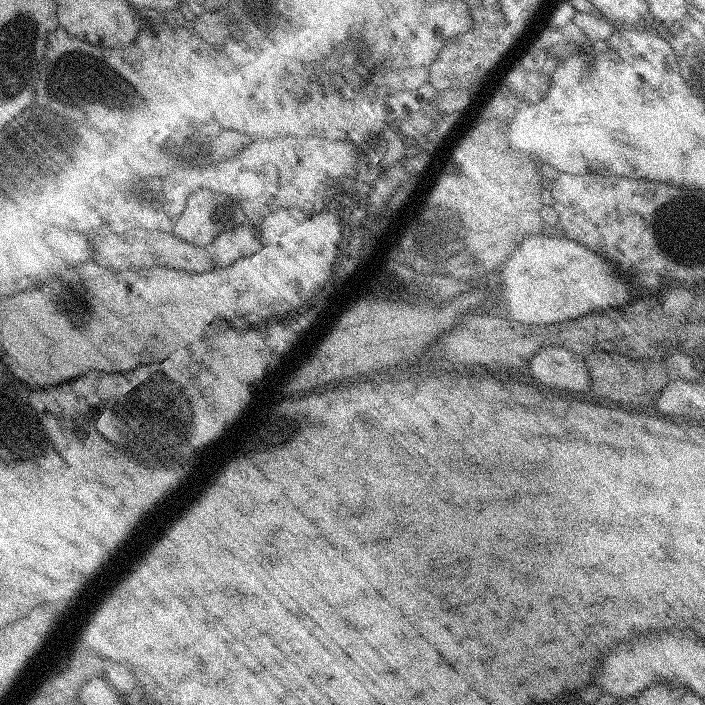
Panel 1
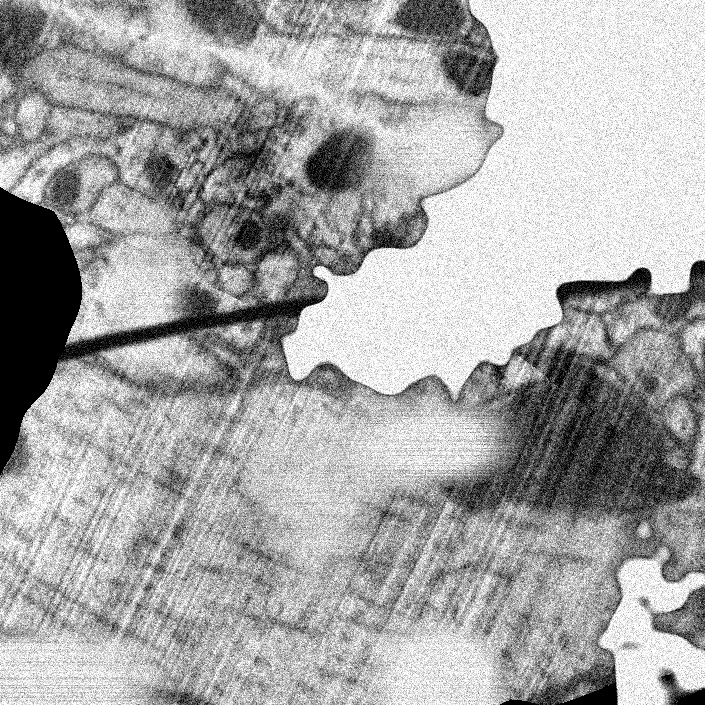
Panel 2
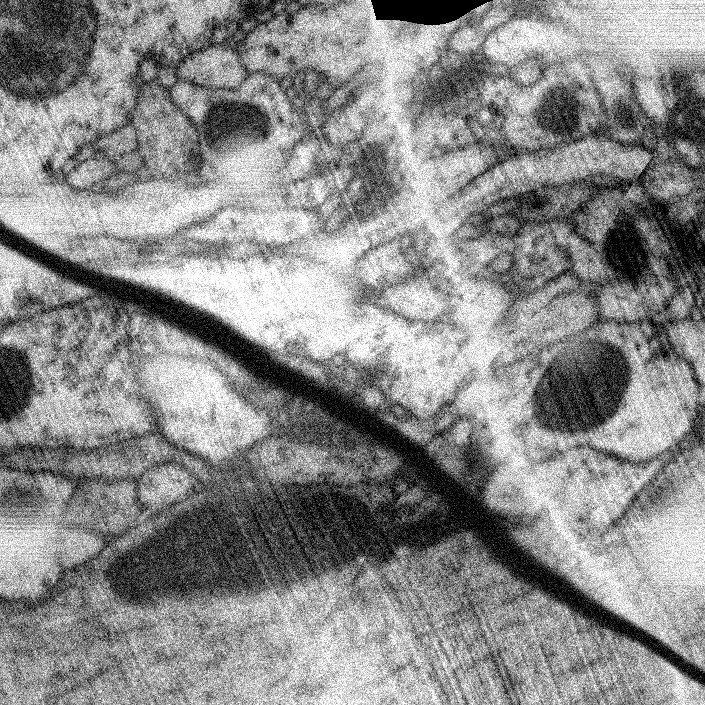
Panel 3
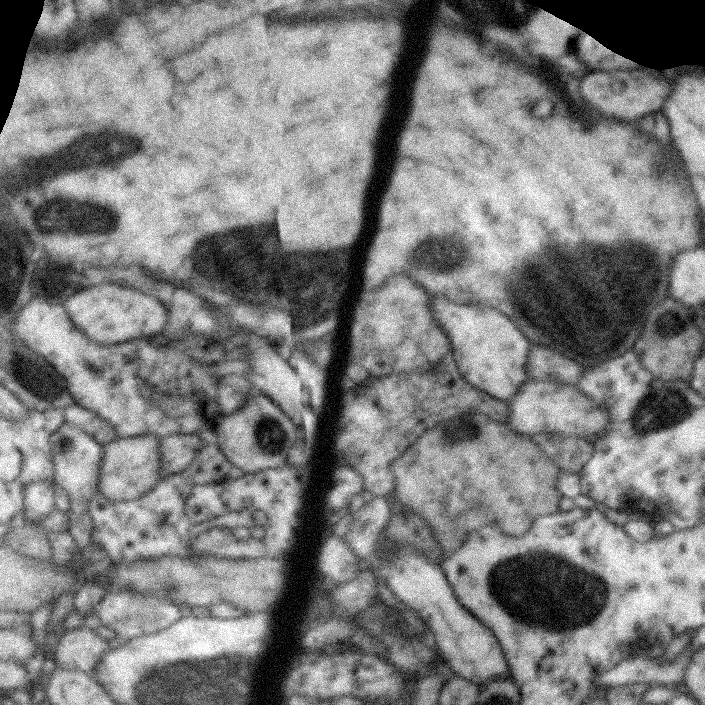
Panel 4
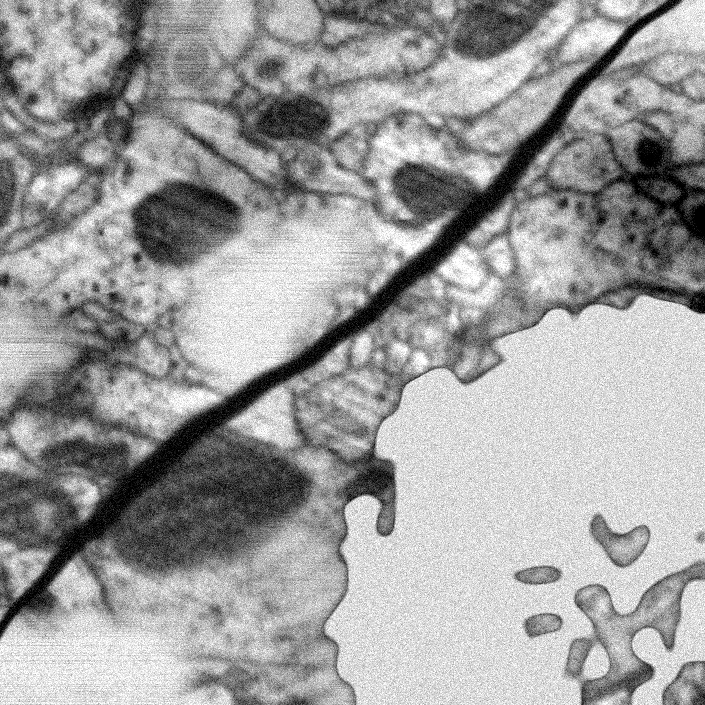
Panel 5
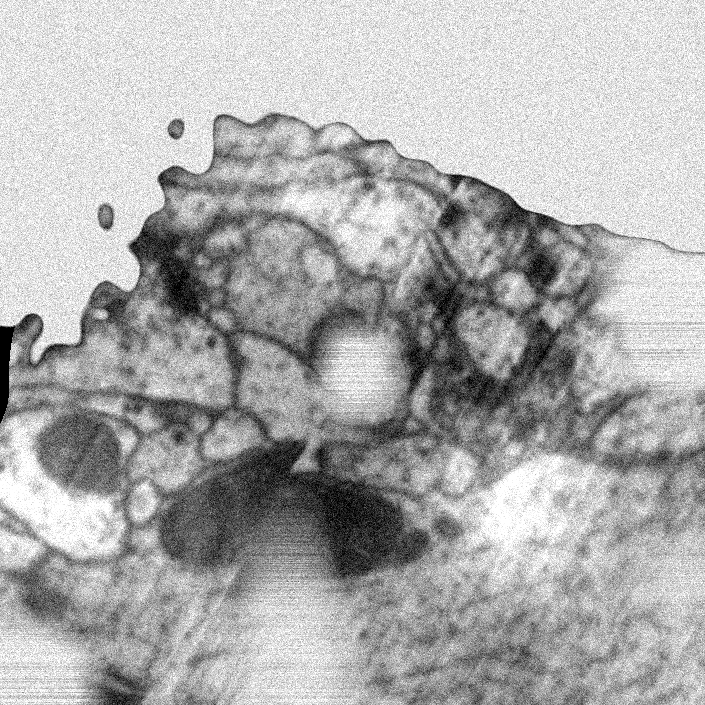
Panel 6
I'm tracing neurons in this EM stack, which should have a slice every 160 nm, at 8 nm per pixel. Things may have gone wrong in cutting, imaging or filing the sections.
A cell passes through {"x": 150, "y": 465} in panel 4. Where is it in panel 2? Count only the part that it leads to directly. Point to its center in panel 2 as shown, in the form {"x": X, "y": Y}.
{"x": 118, "y": 210}

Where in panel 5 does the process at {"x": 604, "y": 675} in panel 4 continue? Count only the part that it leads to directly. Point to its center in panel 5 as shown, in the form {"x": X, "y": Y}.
{"x": 47, "y": 188}

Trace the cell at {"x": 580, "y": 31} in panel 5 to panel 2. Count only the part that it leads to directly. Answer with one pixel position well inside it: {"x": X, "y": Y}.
{"x": 183, "y": 62}

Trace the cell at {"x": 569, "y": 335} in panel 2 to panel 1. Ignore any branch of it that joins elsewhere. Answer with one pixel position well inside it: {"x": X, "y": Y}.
{"x": 557, "y": 368}

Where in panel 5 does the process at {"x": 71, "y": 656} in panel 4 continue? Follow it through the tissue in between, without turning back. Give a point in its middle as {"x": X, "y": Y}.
{"x": 622, "y": 1}

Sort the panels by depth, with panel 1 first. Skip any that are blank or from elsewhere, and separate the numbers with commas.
1, 3, 6, 2, 5, 4

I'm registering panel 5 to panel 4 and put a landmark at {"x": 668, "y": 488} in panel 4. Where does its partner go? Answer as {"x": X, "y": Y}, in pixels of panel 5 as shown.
{"x": 88, "y": 372}

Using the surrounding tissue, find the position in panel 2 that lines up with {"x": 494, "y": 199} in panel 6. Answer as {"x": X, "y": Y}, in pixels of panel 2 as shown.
{"x": 303, "y": 152}

